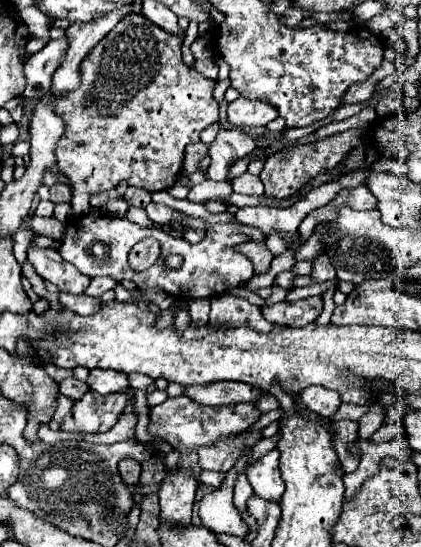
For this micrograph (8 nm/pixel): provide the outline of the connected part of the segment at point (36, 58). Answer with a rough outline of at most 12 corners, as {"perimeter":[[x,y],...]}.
{"perimeter":[[65,36],[51,40],[27,60],[25,98],[49,90],[57,62],[65,58]]}

